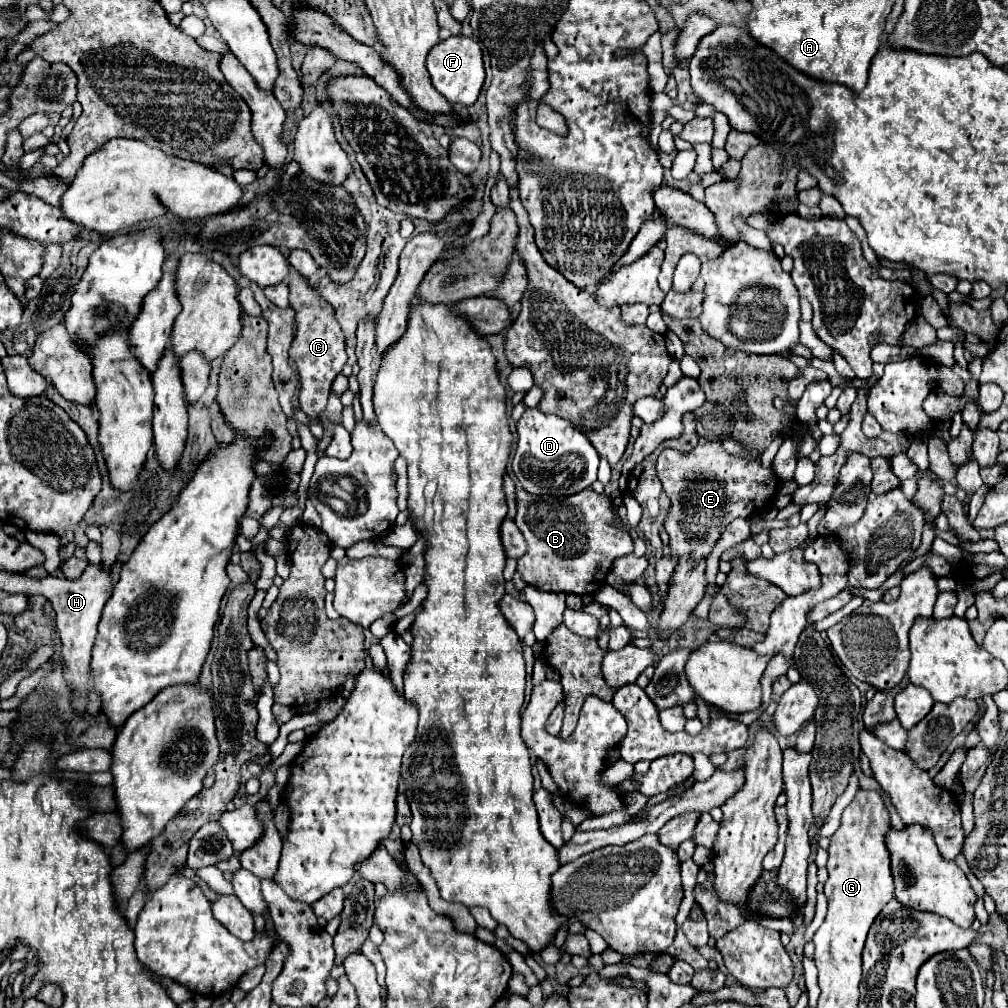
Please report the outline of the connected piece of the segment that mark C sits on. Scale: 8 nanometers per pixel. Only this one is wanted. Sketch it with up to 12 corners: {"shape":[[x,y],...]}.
{"shape":[[292,267],[290,359],[310,421],[348,361],[336,309]]}

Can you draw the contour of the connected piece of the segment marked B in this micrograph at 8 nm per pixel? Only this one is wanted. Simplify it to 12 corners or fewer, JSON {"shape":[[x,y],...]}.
{"shape":[[516,491],[532,587],[596,593],[634,549],[610,499]]}

